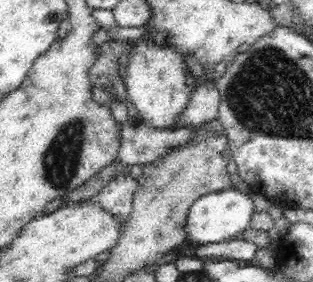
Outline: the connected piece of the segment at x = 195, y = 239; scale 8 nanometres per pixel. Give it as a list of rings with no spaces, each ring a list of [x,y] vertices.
[[[235,187],[207,193],[199,197],[187,213],[187,243],[188,245],[208,245],[239,238],[243,231],[251,227],[254,213],[256,211],[250,196]]]

